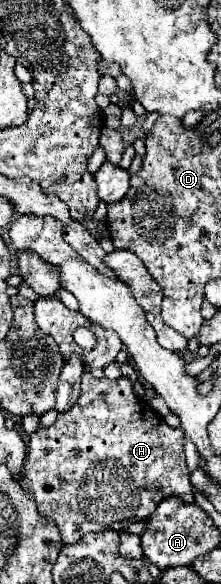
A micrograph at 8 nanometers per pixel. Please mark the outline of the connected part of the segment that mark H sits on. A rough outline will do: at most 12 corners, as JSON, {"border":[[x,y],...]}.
{"border":[[84,373],[18,485],[62,543],[196,505],[184,433]]}

